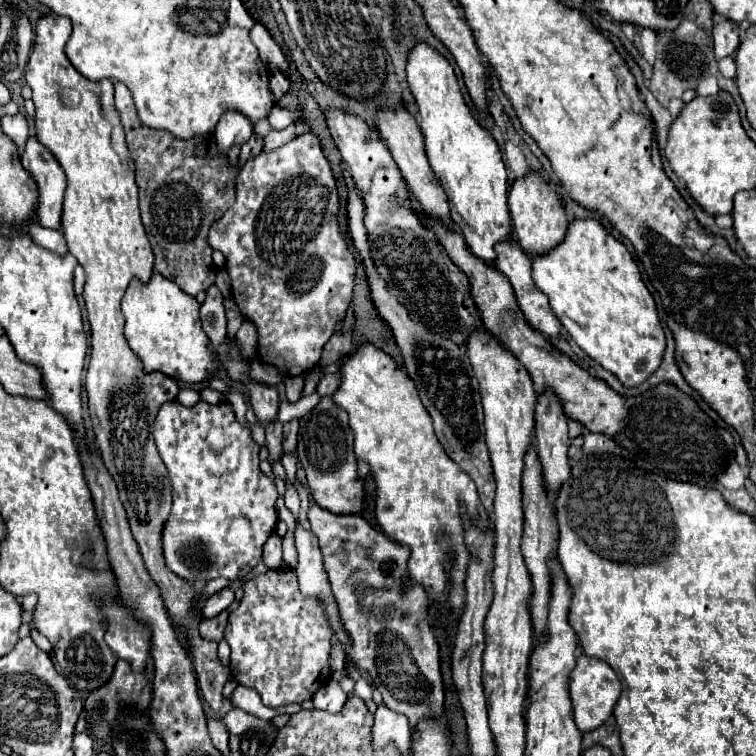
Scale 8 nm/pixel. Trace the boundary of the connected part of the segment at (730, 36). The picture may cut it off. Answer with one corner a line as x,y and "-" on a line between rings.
724,20
724,22
714,24
714,28
712,28
712,42
714,42
716,60
734,54
734,50
740,44
738,24
732,22
732,20

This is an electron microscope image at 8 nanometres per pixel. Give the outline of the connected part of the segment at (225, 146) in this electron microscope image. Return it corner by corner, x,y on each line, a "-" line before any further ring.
226,112
214,132
218,152
228,156
228,150
232,146
242,146
252,136
252,132
252,124
246,116
240,116
240,112

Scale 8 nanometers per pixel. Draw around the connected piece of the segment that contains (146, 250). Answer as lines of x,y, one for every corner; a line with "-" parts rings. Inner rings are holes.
58,14
42,16
36,24
36,40
24,76
26,84
32,88
32,100
36,104
36,138
56,156
68,178
60,232
66,240
68,252
86,272
82,298
92,332
90,364
86,370
92,430
96,434
100,456
118,486
144,564
160,588
166,610
170,612
170,618
190,634
190,654
196,662
196,678
202,694
212,710
220,710
222,686
228,680
228,672
216,656
218,644
206,642
198,636
200,616
192,612
196,592
186,580
180,580
166,568
160,548
160,532
172,506
172,492
152,432
160,406
174,400
180,388
174,378
164,376
162,372
146,372
144,364
132,352
122,334
124,318
120,312
120,300
134,276
140,280
150,278
154,270
152,248
140,220
138,186
134,182
132,160
126,148
120,116
114,108
112,82
90,82
76,72
64,54
70,34
72,24
68,18

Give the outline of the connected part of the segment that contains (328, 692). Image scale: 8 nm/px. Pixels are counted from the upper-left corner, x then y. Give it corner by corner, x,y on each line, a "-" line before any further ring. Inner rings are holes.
330,680
324,688
320,688
320,690
314,694
312,702
314,702
314,708
316,708
316,710
324,710
324,712
336,714
336,712
342,710
346,698
348,698
348,696
346,696
346,692
342,692
342,688
338,686
338,680

